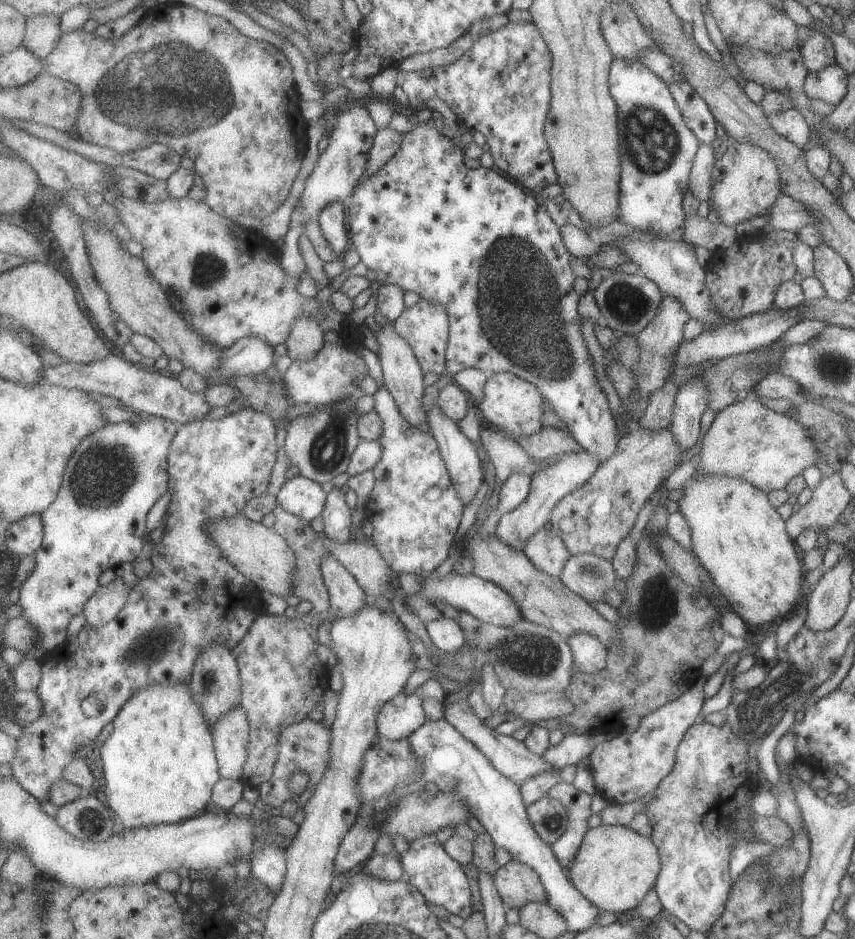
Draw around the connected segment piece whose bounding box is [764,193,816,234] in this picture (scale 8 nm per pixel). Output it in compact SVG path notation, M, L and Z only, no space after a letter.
M784 193L776 198L772 208L768 208L764 216L770 220L774 230L792 231L795 234L798 233L798 230L802 230L806 224L816 222L812 212L802 202L790 198Z

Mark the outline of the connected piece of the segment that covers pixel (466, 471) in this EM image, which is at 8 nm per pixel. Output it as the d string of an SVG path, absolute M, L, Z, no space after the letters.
M436 403L429 411L430 424L433 426L433 435L437 437L442 454L445 456L446 464L449 465L450 474L453 476L454 486L458 488L462 500L468 506L472 500L475 500L480 492L480 488L486 482L484 476L484 466L482 466L482 458L480 452L476 449L474 442L464 434L464 430L460 428L459 422L454 418L450 418L447 412L442 412L440 404Z

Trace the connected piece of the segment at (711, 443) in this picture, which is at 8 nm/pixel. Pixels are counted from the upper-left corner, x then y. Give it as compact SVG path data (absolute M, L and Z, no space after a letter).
M752 397L716 413L697 454L700 458L695 466L697 471L738 476L765 493L786 488L795 476L803 474L805 468L817 466L820 458L814 438L810 438L810 432L806 432L802 424Z

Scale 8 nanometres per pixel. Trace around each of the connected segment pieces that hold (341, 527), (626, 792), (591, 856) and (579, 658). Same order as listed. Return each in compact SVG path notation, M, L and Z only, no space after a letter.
M334 488L329 493L329 503L323 514L325 531L336 542L348 544L352 542L352 524L354 524L354 509L350 508L346 490Z
M700 677L682 696L676 700L661 706L658 710L651 712L641 719L638 729L633 733L621 732L612 740L606 740L597 744L590 753L590 770L595 780L598 794L614 805L633 803L636 798L642 798L652 793L665 776L672 772L676 760L676 750L686 730L694 725L704 702L704 684L707 678Z
M599 824L586 831L582 850L568 875L600 912L618 914L644 902L655 887L661 868L661 856L651 837L642 836L629 826Z
M580 632L569 638L577 662L577 669L595 675L606 666L609 651L606 646L592 634Z

